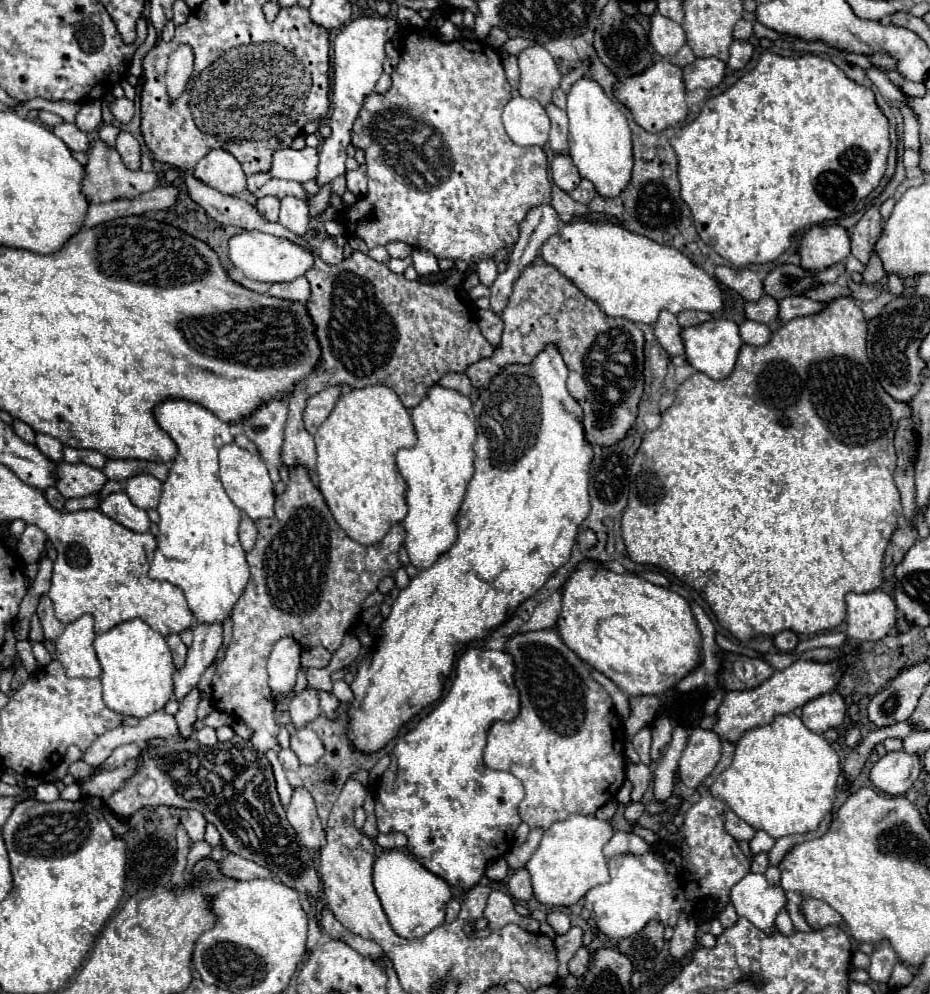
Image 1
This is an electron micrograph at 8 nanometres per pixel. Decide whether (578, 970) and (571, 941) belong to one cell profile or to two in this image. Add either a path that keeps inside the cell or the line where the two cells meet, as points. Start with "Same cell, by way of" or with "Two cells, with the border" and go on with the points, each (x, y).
Two cells, with the border (569, 974), (568, 962), (572, 959), (572, 956), (574, 956), (574, 954), (581, 947), (583, 947)

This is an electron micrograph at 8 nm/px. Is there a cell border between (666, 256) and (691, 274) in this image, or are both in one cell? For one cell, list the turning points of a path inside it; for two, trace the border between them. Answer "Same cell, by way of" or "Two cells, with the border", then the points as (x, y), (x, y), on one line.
Same cell, by way of (678, 269)

